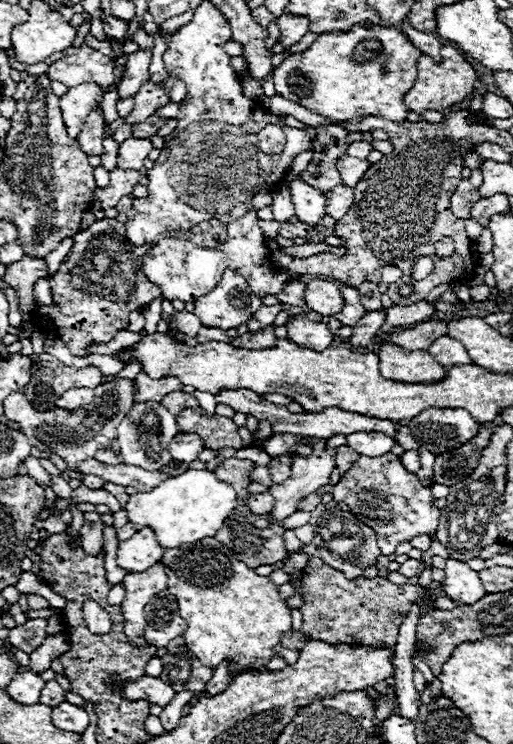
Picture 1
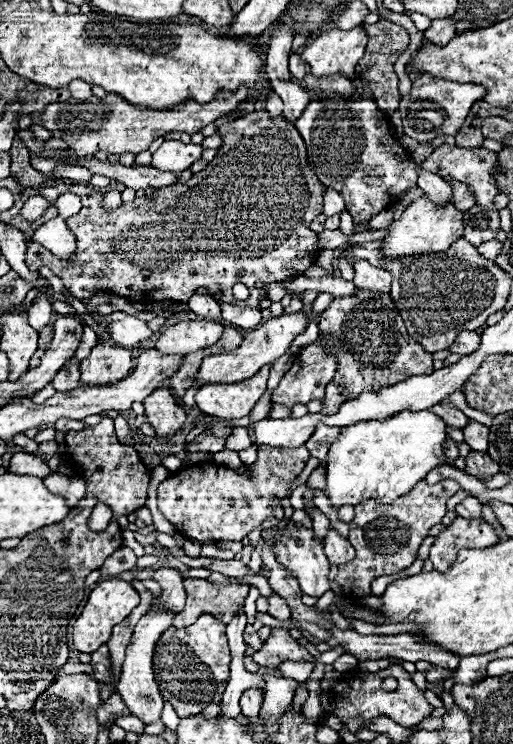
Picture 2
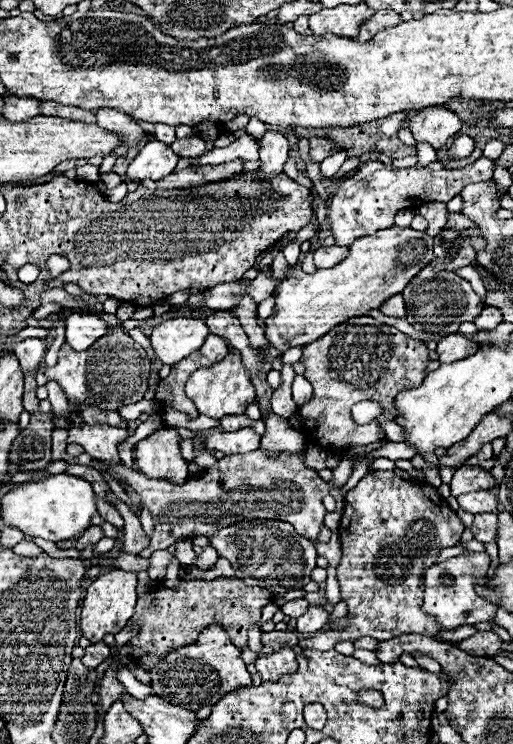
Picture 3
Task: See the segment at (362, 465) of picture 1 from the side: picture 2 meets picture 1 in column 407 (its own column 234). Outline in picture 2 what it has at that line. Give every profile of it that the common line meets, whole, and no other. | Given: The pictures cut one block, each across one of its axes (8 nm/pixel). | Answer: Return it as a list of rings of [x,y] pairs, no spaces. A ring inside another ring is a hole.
[[[306,446],[258,448],[256,462],[246,466],[246,470],[250,470],[248,474],[240,474],[216,462],[184,466],[158,486],[158,508],[164,518],[186,538],[200,540],[202,544],[216,544],[218,540],[242,542],[264,520],[278,516],[272,508],[274,500],[278,500],[282,512],[282,500],[292,496],[296,478],[304,470],[308,458],[310,452]]]

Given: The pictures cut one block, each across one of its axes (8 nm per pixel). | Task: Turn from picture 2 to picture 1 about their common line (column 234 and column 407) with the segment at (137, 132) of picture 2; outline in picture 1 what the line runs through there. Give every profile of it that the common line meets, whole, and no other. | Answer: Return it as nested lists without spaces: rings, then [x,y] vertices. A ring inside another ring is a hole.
[[[442,46],[442,56],[442,62],[434,62],[428,54],[420,56],[416,84],[404,94],[404,104],[408,106],[408,110],[414,110],[418,114],[424,114],[426,110],[442,112],[444,108],[450,108],[452,104],[462,102],[472,94],[476,82],[476,70],[472,68],[472,64],[452,46]]]

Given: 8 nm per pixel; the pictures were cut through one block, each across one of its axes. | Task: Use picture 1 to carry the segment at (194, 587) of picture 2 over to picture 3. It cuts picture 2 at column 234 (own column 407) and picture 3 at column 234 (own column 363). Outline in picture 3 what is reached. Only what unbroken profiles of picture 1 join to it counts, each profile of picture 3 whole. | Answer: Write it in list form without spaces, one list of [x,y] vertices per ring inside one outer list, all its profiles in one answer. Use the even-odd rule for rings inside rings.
[[[220,576],[214,580],[180,580],[176,588],[158,584],[138,598],[136,612],[128,620],[128,624],[140,626],[138,634],[134,634],[128,642],[134,662],[144,670],[152,670],[168,652],[194,644],[200,632],[210,624],[220,624],[228,632],[234,646],[244,650],[248,642],[248,628],[260,622],[260,612],[270,598],[272,592],[268,588],[244,586],[232,576]]]

